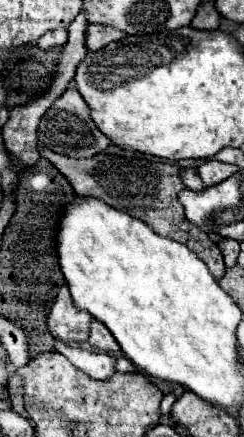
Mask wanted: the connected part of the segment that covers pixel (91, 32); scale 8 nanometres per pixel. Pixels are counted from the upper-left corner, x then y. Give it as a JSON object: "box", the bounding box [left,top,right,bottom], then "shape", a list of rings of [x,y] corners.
{"box":[86,24,126,50],"shape":[[[90,24],[86,30],[86,48],[88,50],[100,50],[110,42],[118,42],[122,40],[126,34],[112,28],[112,26],[98,26],[98,24]]]}

